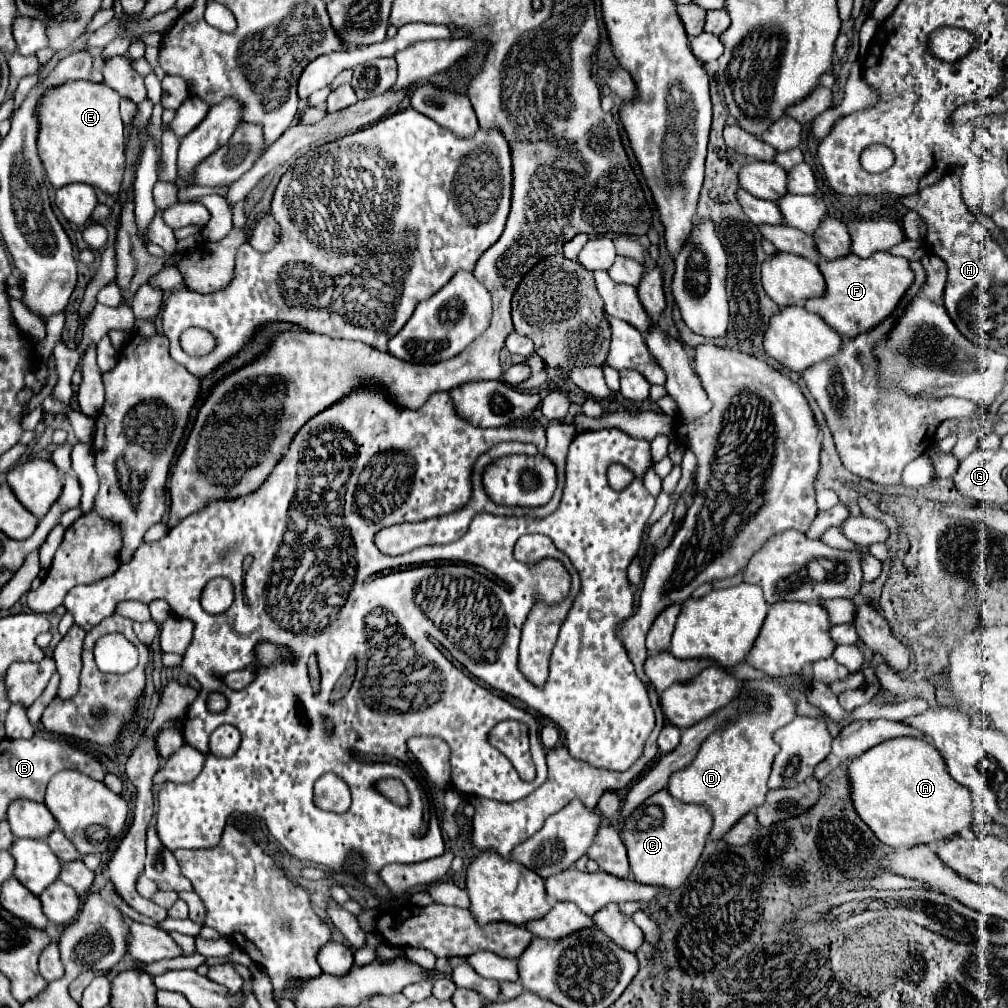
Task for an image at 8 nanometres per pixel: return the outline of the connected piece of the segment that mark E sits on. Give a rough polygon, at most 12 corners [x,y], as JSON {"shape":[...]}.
{"shape":[[67,81],[37,105],[37,151],[55,189],[119,193],[121,97]]}

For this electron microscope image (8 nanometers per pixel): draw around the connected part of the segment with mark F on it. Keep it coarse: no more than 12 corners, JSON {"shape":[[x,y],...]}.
{"shape":[[877,251],[821,259],[825,297],[805,301],[843,337],[891,315],[909,261]]}

